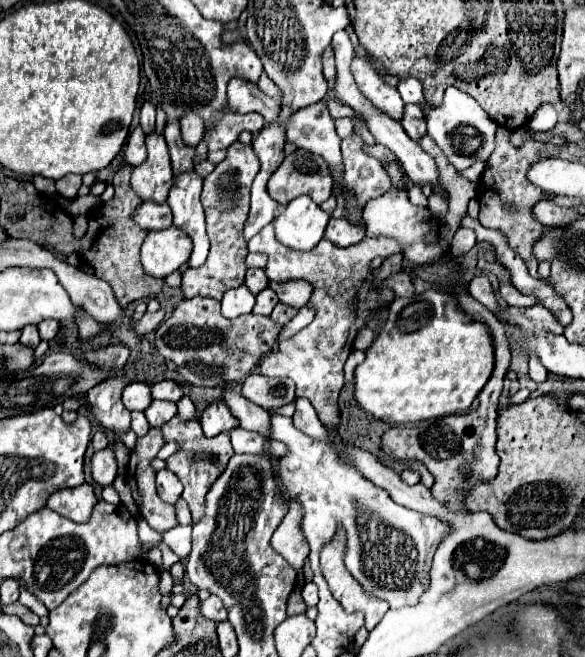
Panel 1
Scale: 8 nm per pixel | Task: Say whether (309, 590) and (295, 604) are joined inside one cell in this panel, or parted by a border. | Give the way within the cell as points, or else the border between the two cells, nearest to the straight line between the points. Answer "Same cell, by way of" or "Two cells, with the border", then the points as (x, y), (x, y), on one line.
Two cells, with the border (301, 587), (302, 598), (308, 607)

